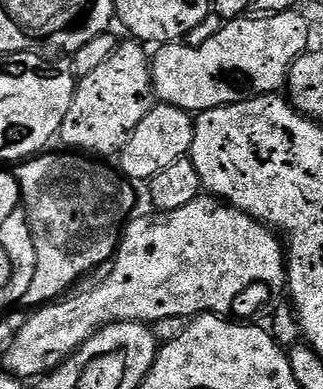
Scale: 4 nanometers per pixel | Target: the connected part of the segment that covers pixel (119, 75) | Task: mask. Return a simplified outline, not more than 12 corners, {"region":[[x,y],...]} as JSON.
{"region":[[118,43],[80,77],[64,147],[120,153],[153,109],[150,53]]}

